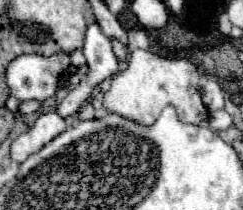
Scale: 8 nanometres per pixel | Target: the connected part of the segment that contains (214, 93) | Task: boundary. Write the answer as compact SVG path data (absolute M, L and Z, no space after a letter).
M211 84L205 88L205 106L207 110L221 110L223 102L221 102L221 88Z

